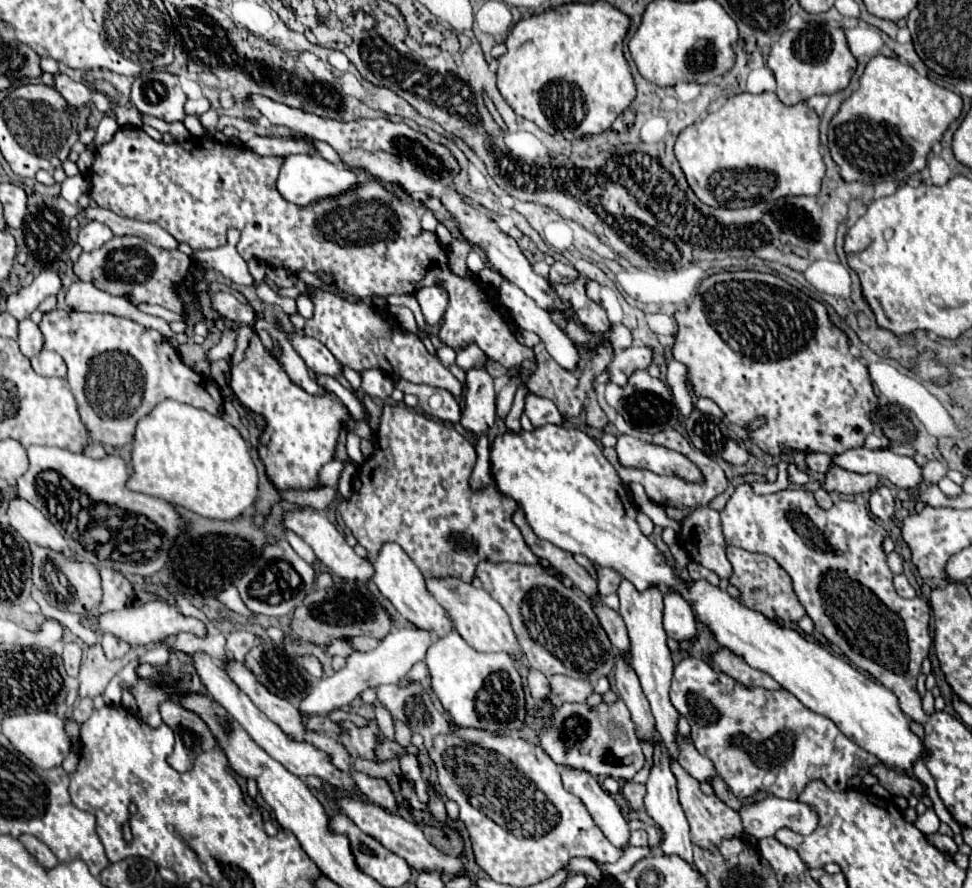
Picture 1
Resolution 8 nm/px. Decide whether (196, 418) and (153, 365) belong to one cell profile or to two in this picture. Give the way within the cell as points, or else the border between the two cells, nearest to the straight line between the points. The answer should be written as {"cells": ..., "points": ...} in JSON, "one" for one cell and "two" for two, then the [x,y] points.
{"cells":"two","points":[[153,409],[162,401],[173,399],[174,401],[203,409],[210,413],[210,415],[221,416]]}

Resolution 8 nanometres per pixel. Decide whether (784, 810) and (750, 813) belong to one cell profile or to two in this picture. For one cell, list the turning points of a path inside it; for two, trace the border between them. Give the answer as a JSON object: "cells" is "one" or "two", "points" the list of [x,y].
{"cells":"one","points":[[769,809]]}

